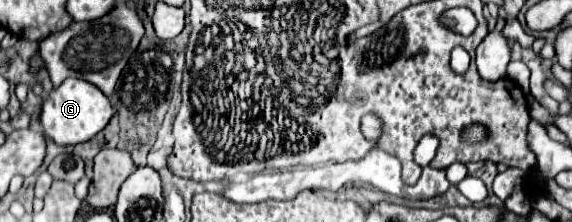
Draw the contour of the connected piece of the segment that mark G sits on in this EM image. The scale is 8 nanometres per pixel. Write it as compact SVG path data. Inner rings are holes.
M70 77L60 87L56 87L42 103L40 123L44 127L44 133L56 145L78 145L98 135L108 125L112 115L114 115L114 109L108 97L98 87L94 87L92 83L86 83L84 79Z

